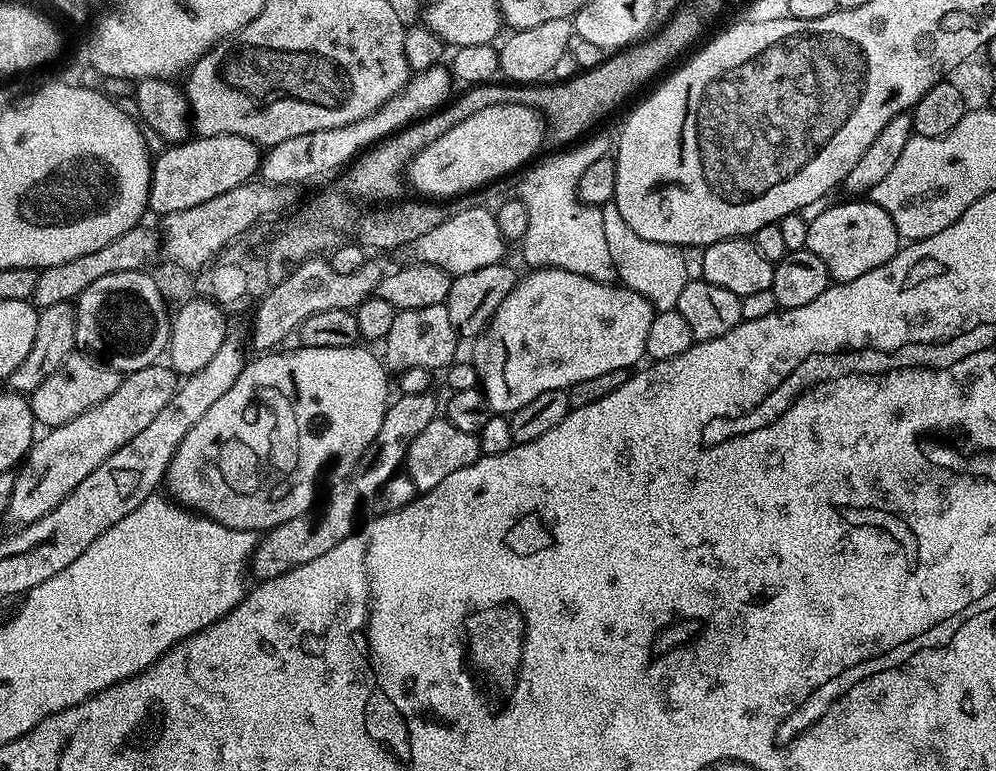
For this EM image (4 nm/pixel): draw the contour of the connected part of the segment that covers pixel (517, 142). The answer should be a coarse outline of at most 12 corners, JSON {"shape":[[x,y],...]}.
{"shape":[[490,106],[430,142],[406,180],[460,197],[523,169],[546,122]]}

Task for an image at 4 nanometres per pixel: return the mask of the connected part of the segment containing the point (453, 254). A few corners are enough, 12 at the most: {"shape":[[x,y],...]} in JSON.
{"shape":[[465,210],[422,235],[415,259],[455,278],[505,259],[495,211]]}

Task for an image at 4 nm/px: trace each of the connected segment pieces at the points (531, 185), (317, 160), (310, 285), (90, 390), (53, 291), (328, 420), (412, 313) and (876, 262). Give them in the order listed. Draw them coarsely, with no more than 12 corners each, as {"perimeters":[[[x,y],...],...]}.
{"perimeters":[[[599,132],[518,180],[533,269],[611,284],[600,208],[578,178],[613,151]],[[443,63],[417,72],[374,114],[271,145],[259,179],[300,186],[453,95]],[[302,261],[255,305],[252,344],[272,350],[310,314],[355,310],[386,274]],[[79,350],[30,393],[32,416],[62,426],[106,402],[122,373]],[[137,226],[102,250],[41,268],[31,303],[72,302],[106,274],[139,272],[162,252]],[[371,347],[249,359],[167,495],[267,533],[382,430]],[[447,303],[397,311],[382,360],[397,373],[457,359]],[[848,200],[807,221],[807,251],[838,284],[902,247],[890,214]]]}

